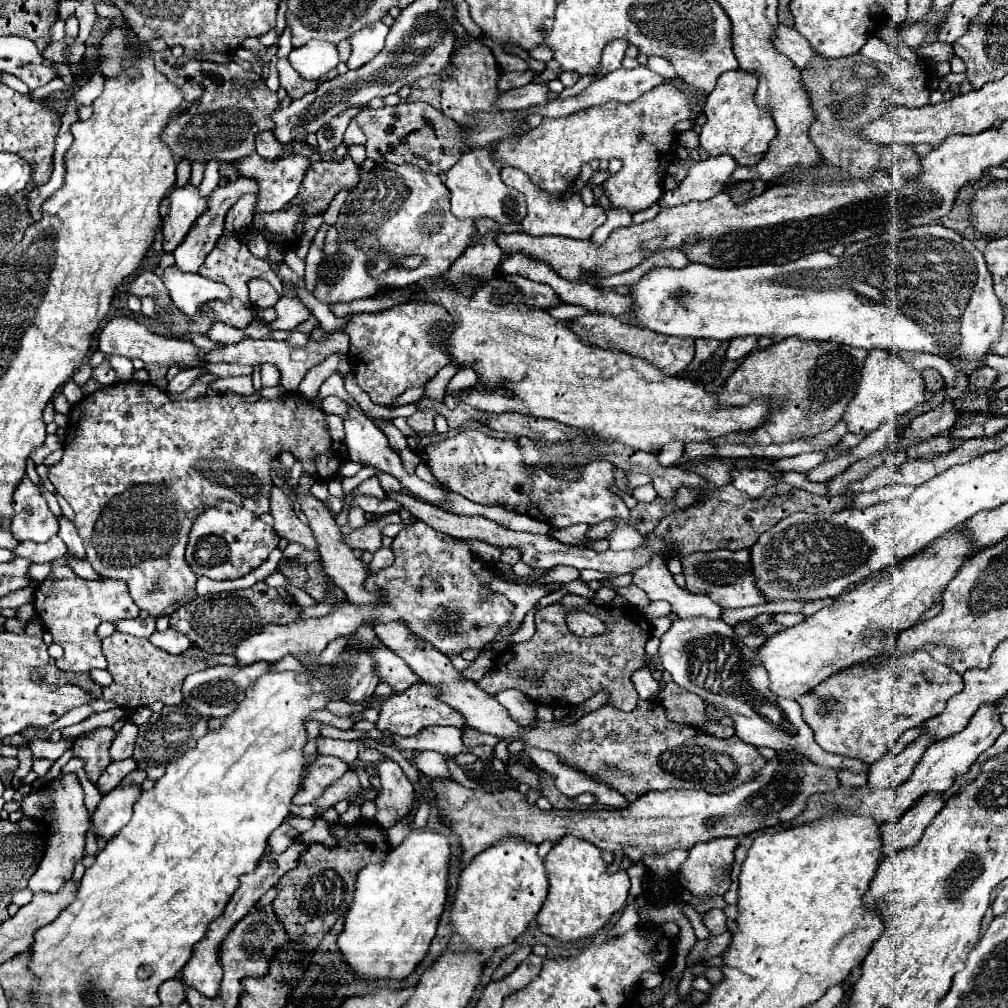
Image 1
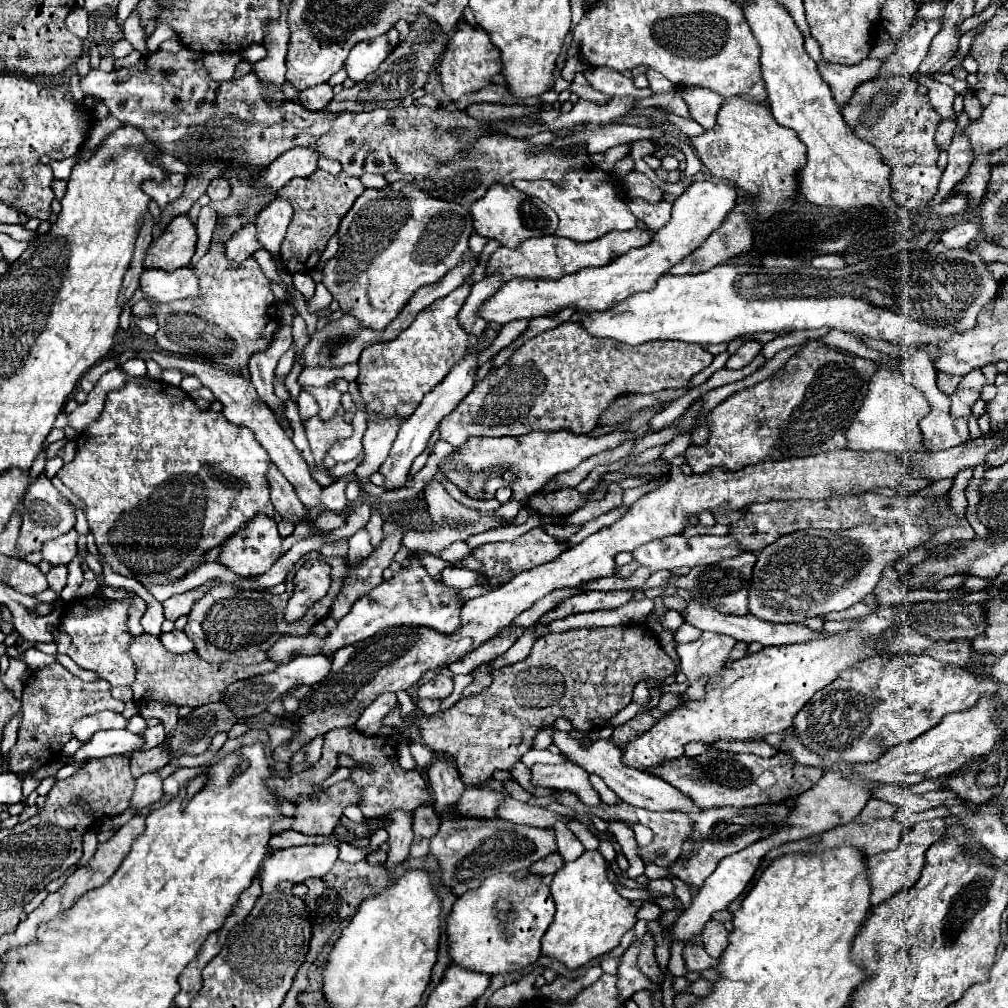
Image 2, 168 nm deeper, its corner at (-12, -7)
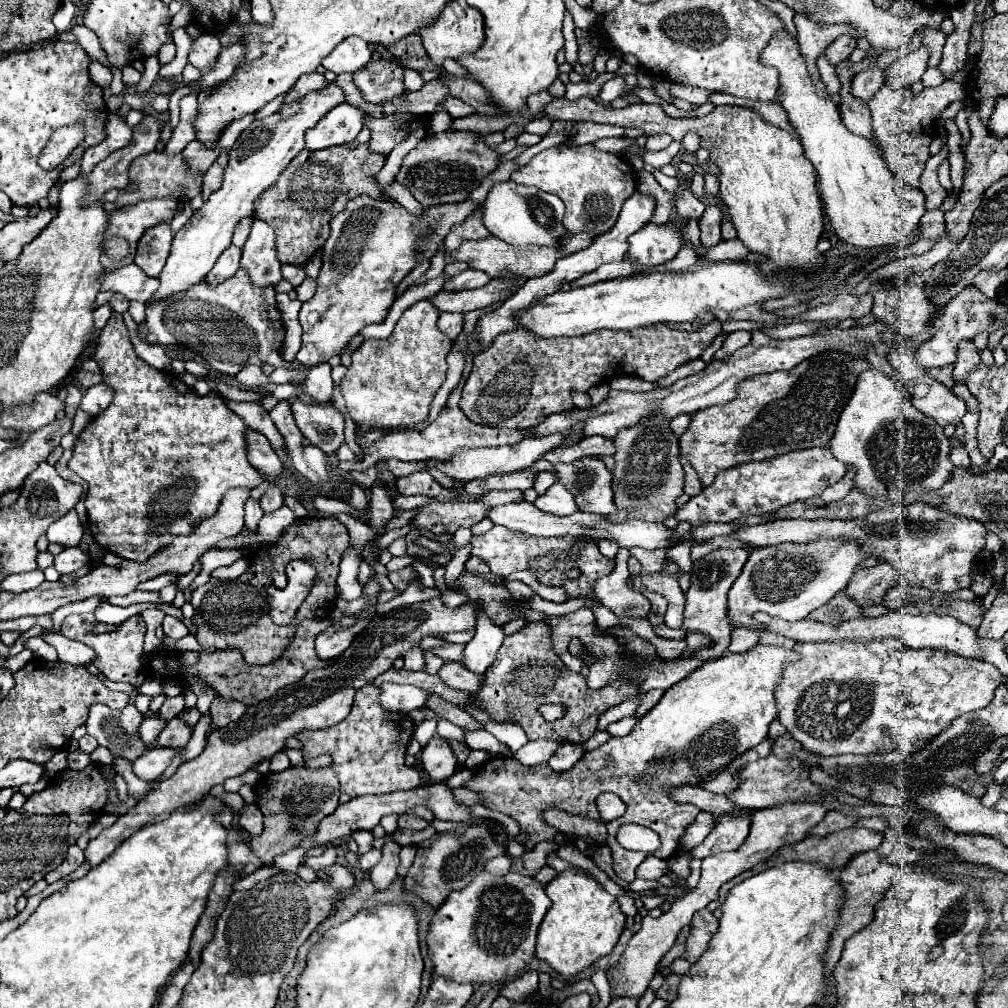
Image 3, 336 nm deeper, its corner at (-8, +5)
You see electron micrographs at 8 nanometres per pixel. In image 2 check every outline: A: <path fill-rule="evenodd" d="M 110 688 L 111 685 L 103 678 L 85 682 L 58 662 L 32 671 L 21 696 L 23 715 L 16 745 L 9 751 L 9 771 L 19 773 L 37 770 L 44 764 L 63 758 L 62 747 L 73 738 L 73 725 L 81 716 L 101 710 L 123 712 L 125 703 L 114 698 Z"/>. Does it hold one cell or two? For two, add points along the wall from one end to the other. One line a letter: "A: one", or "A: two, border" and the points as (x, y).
A: one

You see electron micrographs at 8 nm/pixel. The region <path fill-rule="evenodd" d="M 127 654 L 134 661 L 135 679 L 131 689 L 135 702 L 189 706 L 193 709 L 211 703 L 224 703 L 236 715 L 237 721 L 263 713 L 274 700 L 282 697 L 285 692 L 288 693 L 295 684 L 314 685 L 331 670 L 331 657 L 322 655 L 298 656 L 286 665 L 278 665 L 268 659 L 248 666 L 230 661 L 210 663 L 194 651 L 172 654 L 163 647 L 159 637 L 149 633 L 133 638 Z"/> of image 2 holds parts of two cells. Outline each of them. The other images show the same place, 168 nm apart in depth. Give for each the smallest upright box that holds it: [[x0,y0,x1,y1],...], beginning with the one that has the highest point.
[[127,633,279,709],[221,655,331,719]]

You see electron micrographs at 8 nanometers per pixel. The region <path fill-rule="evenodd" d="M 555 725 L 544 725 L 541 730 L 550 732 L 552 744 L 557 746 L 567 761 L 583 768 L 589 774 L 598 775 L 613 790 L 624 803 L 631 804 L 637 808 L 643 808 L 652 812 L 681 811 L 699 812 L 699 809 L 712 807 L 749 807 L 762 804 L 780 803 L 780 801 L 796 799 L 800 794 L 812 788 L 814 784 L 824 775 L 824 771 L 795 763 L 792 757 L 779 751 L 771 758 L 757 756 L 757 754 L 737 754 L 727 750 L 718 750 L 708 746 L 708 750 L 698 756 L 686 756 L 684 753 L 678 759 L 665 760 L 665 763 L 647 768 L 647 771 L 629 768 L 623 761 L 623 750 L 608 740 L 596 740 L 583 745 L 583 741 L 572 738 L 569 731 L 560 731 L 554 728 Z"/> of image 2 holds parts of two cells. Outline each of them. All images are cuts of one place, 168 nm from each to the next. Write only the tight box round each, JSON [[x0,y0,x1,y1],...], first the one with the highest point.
[[541,725,699,812],[647,746,824,809]]

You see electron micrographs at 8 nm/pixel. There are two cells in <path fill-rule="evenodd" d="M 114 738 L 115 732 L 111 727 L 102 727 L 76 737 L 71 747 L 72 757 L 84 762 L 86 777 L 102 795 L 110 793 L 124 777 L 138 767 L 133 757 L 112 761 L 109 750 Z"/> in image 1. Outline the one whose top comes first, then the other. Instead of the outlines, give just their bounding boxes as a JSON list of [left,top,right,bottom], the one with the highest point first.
[[72,727,115,788],[99,757,138,795]]

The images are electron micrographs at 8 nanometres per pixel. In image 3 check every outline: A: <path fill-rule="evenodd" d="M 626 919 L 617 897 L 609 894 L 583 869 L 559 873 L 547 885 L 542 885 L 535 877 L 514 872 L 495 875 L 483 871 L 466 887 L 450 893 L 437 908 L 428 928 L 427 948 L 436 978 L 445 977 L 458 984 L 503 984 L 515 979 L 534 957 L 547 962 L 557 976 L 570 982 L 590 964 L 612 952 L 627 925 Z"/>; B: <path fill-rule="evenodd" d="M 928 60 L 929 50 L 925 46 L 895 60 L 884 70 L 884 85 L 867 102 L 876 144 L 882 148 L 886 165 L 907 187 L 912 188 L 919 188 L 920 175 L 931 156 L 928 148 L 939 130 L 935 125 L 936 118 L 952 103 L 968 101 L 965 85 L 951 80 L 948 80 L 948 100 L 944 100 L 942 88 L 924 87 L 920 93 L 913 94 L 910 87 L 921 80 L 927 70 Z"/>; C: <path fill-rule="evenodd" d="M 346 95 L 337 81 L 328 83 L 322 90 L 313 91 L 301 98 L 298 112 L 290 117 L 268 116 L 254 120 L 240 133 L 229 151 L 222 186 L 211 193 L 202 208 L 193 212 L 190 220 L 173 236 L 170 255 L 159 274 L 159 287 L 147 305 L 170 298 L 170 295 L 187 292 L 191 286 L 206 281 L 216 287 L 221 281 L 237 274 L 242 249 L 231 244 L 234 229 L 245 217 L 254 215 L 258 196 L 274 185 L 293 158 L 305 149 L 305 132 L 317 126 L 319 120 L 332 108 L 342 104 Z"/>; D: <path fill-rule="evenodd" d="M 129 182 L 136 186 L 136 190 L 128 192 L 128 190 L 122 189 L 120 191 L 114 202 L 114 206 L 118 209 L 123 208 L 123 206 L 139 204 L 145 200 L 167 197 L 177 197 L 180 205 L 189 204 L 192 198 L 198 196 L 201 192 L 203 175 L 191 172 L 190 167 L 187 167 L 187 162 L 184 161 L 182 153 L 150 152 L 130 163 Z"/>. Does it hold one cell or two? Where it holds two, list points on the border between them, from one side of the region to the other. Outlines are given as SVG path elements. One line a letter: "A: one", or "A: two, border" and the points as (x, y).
A: two, border (545, 885), (545, 894), (551, 903), (537, 929), (534, 944), (535, 956)
B: two, border (884, 85), (887, 84), (899, 90), (903, 88), (909, 89)
C: two, border (231, 245), (213, 263), (205, 276), (205, 280)
D: one

